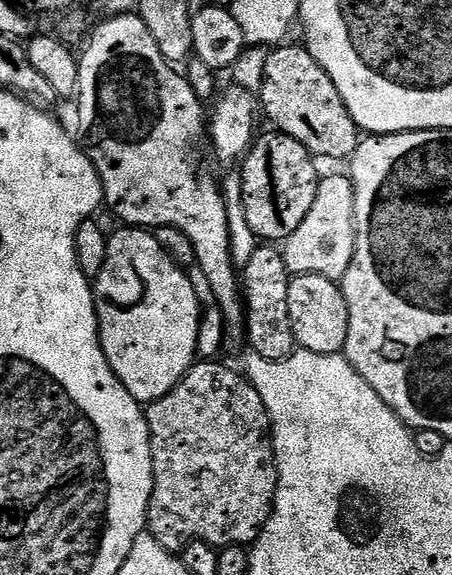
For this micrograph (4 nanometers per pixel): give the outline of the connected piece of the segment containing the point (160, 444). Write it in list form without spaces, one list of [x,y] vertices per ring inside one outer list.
[[[199,359],[192,365],[191,370],[161,399],[150,402],[146,406],[147,426],[151,436],[151,462],[153,463],[153,491],[147,508],[146,532],[157,539],[161,547],[165,547],[170,553],[178,554],[186,545],[194,541],[204,541],[216,547],[228,545],[254,546],[255,540],[261,535],[261,531],[267,526],[267,520],[271,517],[271,510],[275,508],[275,492],[279,486],[279,472],[275,466],[275,446],[271,436],[271,417],[267,413],[265,403],[261,395],[242,372],[234,373],[227,365],[218,365],[215,359]]]

